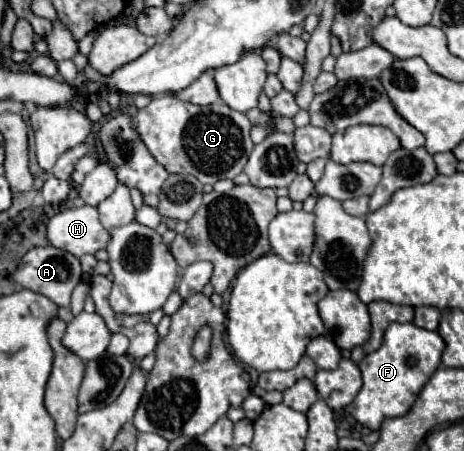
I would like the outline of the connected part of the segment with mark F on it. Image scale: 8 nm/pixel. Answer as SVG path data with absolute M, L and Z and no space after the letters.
M394 323L386 329L380 349L368 353L358 365L362 371L362 389L348 405L348 413L364 427L376 431L386 417L402 417L418 397L422 385L440 367L440 355L446 343L438 331L420 329L414 323Z

